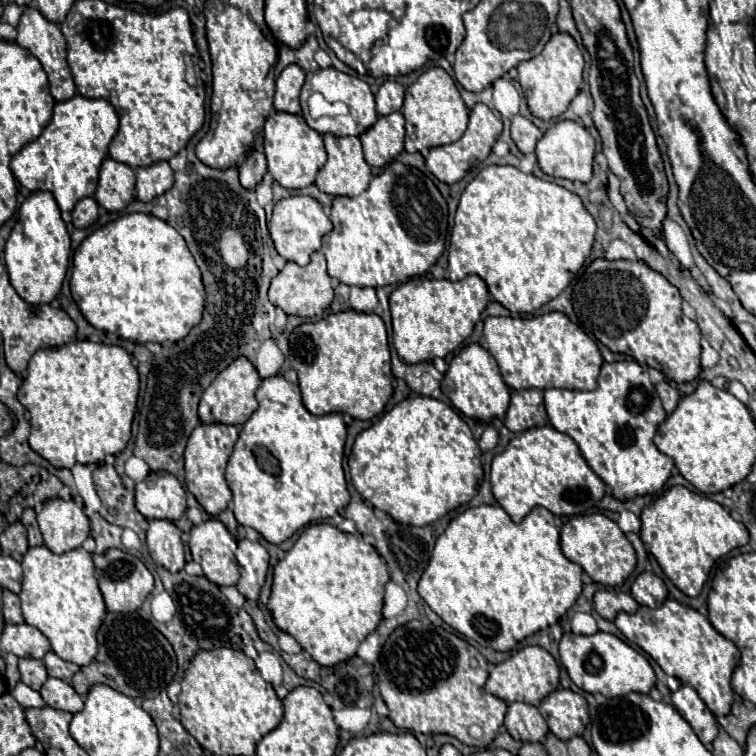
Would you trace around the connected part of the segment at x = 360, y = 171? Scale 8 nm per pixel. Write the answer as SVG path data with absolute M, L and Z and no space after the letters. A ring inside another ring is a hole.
M324 136L328 152L326 164L318 170L316 186L332 196L358 196L372 178L372 170L364 160L360 140L356 136Z

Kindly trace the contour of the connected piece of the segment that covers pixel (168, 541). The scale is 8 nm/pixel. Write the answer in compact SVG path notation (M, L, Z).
M150 520L146 544L152 560L168 572L180 572L186 564L180 530L170 520Z

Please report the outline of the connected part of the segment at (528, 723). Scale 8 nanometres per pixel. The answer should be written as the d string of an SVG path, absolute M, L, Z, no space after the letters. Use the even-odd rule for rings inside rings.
M524 702L508 704L504 726L510 736L520 742L544 742L548 732L548 724L542 714L532 704Z

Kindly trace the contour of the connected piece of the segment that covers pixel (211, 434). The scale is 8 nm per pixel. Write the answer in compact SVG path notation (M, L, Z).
M200 424L194 428L192 436L188 438L184 460L186 460L186 486L198 500L198 504L210 514L218 516L224 512L232 500L232 492L226 484L224 470L228 464L228 458L232 454L232 448L238 440L238 426L226 426L226 424Z

